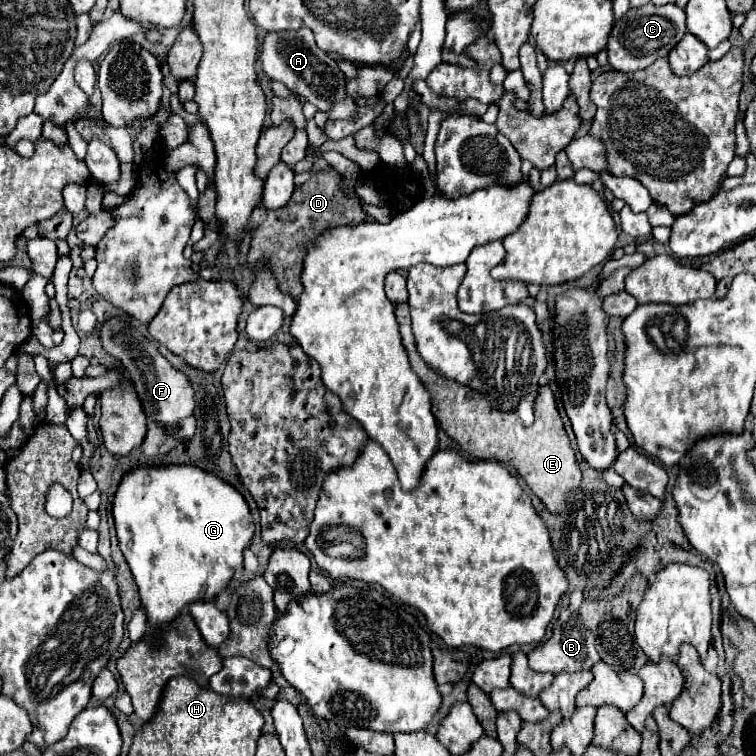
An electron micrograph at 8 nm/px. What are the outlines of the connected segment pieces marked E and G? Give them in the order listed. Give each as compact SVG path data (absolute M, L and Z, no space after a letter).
M397 304L395 316L401 328L403 346L409 354L409 362L415 374L421 378L427 392L431 394L433 414L439 426L445 430L445 434L453 442L457 442L471 458L495 460L495 462L503 462L515 468L519 476L529 484L531 492L547 506L551 514L567 512L569 498L581 484L581 470L579 470L571 440L565 432L563 420L559 416L555 394L551 392L549 384L541 384L537 406L535 406L535 422L533 426L525 428L521 426L521 420L517 418L517 414L493 410L493 406L479 392L441 378L439 374L435 374L435 370L431 370L425 362L421 362L415 350L413 334L411 334L411 320L409 320L407 304Z
M195 466L137 468L123 476L113 500L113 518L119 548L139 586L141 606L151 626L169 626L185 606L197 600L213 600L231 582L243 564L243 552L255 534L245 498L221 478Z

